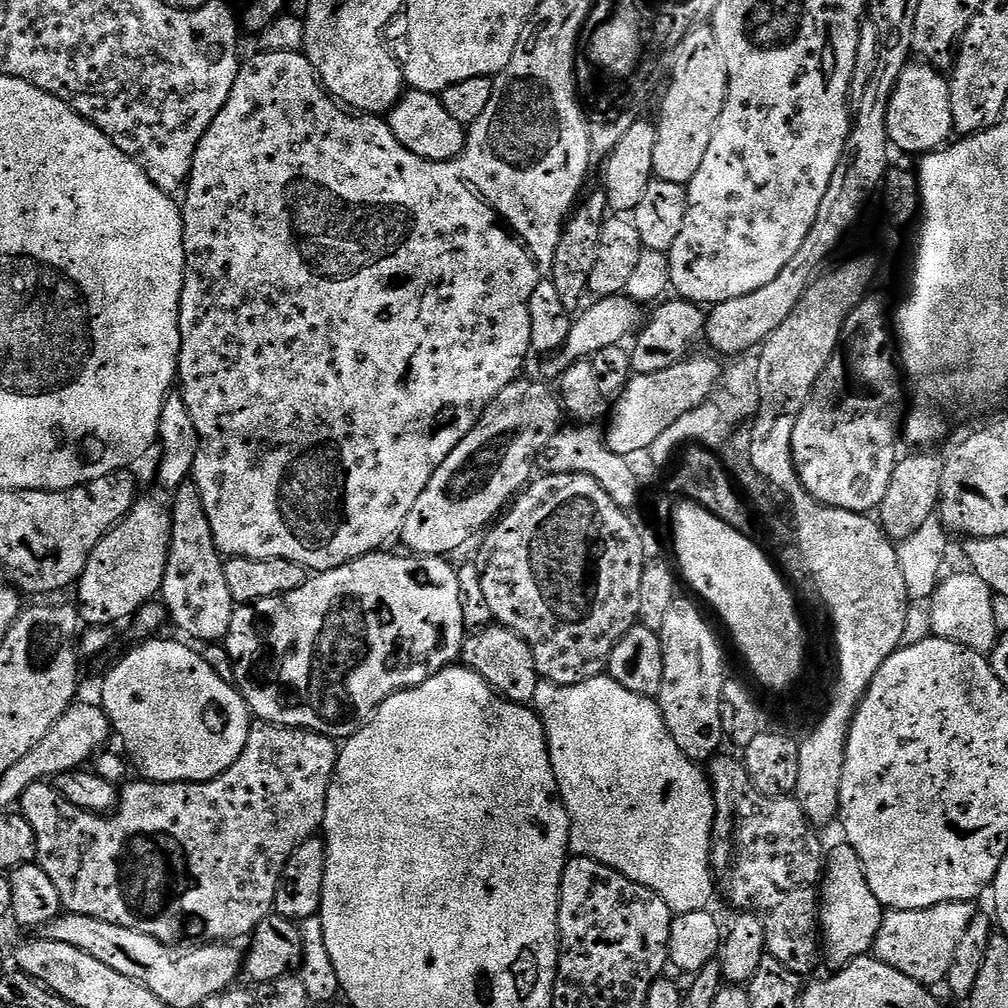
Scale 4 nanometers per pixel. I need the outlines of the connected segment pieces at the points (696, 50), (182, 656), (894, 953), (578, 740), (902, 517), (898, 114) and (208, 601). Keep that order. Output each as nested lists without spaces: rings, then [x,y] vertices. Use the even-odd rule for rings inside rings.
[[[692,26],[688,29],[674,53],[667,84],[668,93],[660,104],[660,120],[656,124],[652,170],[657,180],[686,186],[694,174],[698,174],[698,166],[702,166],[702,158],[706,158],[706,150],[710,150],[718,118],[728,97],[726,58],[711,27]]]
[[[148,638],[137,646],[133,652],[128,652],[116,665],[112,668],[112,673],[104,680],[104,700],[102,699],[102,707],[105,713],[112,721],[115,735],[120,736],[120,740],[124,743],[123,751],[126,753],[127,759],[134,765],[141,777],[145,780],[153,780],[159,784],[199,784],[205,780],[214,780],[221,776],[226,770],[230,770],[230,766],[234,766],[237,758],[244,753],[244,747],[248,744],[248,736],[252,732],[254,717],[240,694],[239,688],[235,683],[223,680],[213,668],[204,661],[203,655],[199,651],[195,652],[192,648],[187,648],[184,644],[179,644],[176,640],[160,640],[161,638]]]
[[[968,902],[958,904],[939,904],[926,910],[889,911],[878,930],[874,955],[876,959],[902,970],[902,974],[914,976],[916,981],[925,986],[933,986],[947,981],[950,962],[966,926],[970,926],[974,915],[973,905]]]
[[[605,674],[577,684],[552,684],[546,679],[541,679],[538,690],[532,699],[532,704],[536,711],[540,713],[540,718],[544,722],[544,729],[548,734],[550,762],[554,766],[554,774],[560,787],[560,797],[564,800],[568,817],[572,823],[572,834],[568,843],[569,849],[575,855],[594,858],[606,866],[618,869],[622,874],[626,874],[626,878],[654,889],[666,902],[666,906],[670,906],[670,910],[675,915],[681,916],[682,914],[690,914],[694,910],[707,909],[711,905],[708,903],[712,900],[714,833],[718,828],[716,802],[712,797],[712,785],[705,769],[697,761],[690,759],[686,754],[682,754],[682,750],[678,750],[678,742],[674,742],[674,738],[670,738],[670,730],[666,730],[666,722],[660,713],[659,703],[647,696],[634,694],[634,690],[626,690],[626,686],[614,682],[611,676]]]
[[[916,450],[913,456],[905,455],[900,465],[894,470],[894,482],[890,482],[890,490],[886,490],[886,498],[878,509],[878,523],[893,542],[903,542],[925,525],[926,520],[937,515],[942,494],[942,476],[944,474],[944,460],[936,457],[932,450]]]
[[[927,62],[905,66],[888,109],[888,139],[893,149],[915,154],[938,152],[953,139],[955,120],[950,80],[941,69]]]
[[[195,486],[175,489],[172,505],[172,541],[164,575],[162,602],[171,621],[188,636],[203,642],[227,641],[230,624],[238,607],[230,594],[224,573],[225,561],[216,549],[210,518],[202,494]]]

